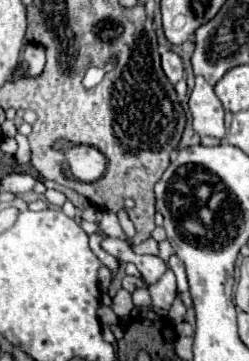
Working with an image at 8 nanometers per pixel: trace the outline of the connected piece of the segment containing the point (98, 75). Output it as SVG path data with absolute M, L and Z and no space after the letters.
M90 66L90 68L86 70L86 76L84 76L84 86L86 86L86 88L96 86L96 84L102 80L104 74L106 74L104 68L94 68L94 66Z

